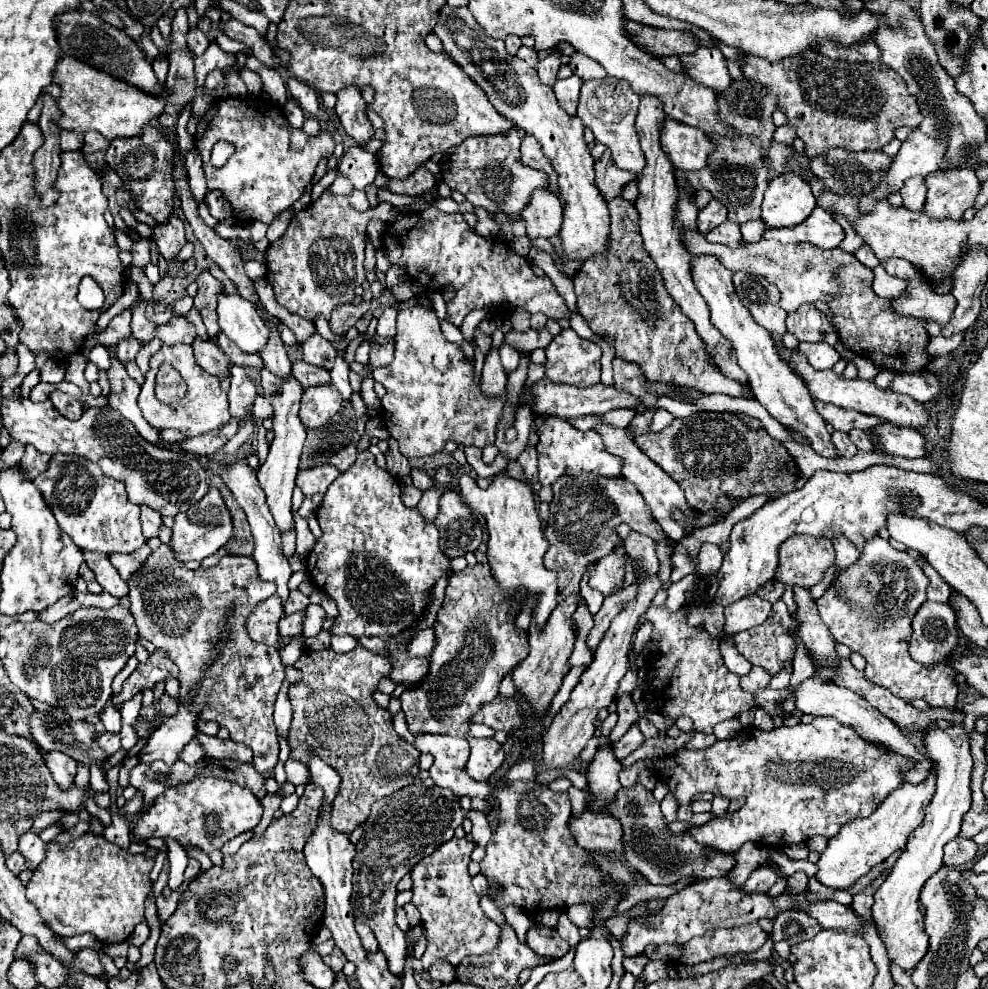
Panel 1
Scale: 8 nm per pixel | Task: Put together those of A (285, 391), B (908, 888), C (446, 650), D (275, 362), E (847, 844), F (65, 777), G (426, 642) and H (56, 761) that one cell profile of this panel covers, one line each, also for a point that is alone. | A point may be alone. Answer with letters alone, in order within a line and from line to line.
A
B
C
D
E
F H
G

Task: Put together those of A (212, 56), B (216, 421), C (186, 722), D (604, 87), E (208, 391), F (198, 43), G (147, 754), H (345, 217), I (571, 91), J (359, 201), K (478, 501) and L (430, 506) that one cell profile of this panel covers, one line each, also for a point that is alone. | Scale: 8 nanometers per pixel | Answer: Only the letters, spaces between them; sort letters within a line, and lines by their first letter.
A
B E
C G
D
F
H
I
J
K
L

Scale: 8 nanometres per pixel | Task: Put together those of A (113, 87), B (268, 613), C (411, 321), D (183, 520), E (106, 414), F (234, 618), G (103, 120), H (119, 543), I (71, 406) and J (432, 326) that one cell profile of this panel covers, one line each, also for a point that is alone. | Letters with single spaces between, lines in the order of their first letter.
A G
B
C J
D
E
F
H
I

